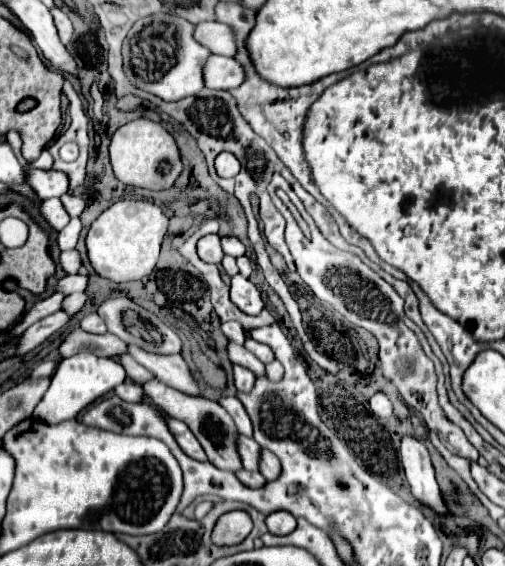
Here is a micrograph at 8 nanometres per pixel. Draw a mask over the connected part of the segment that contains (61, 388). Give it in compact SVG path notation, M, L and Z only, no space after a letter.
M82 352L76 356L64 358L52 376L52 384L50 384L48 392L38 402L38 406L34 410L34 418L44 424L50 424L50 426L66 422L66 420L76 420L78 414L86 406L90 406L94 400L98 400L100 396L114 390L118 384L124 382L124 378L126 378L124 368L114 358L100 358L90 352Z

